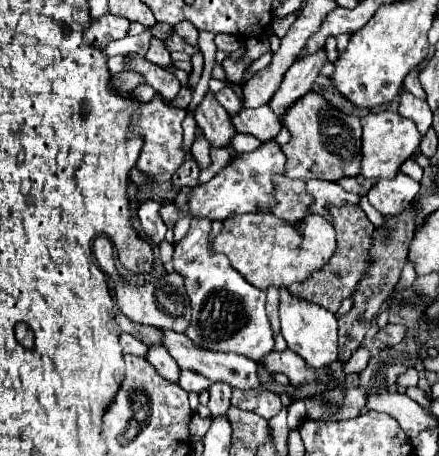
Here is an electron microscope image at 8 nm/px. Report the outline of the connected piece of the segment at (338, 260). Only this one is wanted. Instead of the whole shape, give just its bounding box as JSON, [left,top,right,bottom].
[288,206,374,312]

